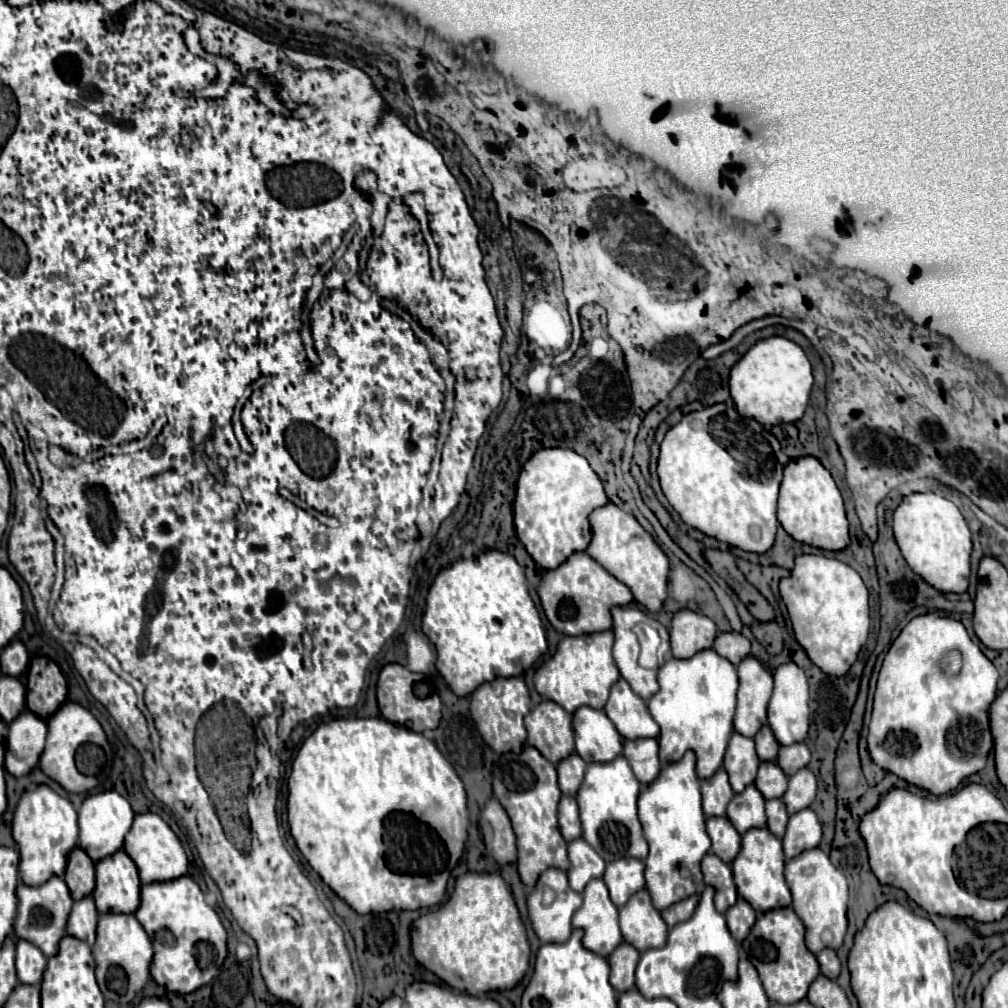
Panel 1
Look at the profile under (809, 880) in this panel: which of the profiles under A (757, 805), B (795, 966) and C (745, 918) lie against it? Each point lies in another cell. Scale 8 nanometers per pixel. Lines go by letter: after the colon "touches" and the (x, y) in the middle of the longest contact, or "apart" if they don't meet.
A: apart
B: touches (804, 930)
C: apart

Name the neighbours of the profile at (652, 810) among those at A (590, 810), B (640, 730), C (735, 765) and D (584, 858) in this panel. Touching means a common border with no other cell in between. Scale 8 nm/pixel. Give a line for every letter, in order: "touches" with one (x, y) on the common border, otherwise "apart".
A: touches (641, 825)
B: apart
C: apart
D: apart

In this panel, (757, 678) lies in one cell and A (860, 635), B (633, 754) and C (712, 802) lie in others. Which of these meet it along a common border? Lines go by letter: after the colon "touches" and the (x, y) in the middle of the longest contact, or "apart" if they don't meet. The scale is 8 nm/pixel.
A: apart
B: apart
C: apart

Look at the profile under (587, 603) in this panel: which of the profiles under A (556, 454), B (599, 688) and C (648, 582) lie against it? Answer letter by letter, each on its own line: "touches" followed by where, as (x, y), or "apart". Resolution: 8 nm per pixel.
A: touches (565, 559)
B: touches (588, 634)
C: touches (611, 574)

